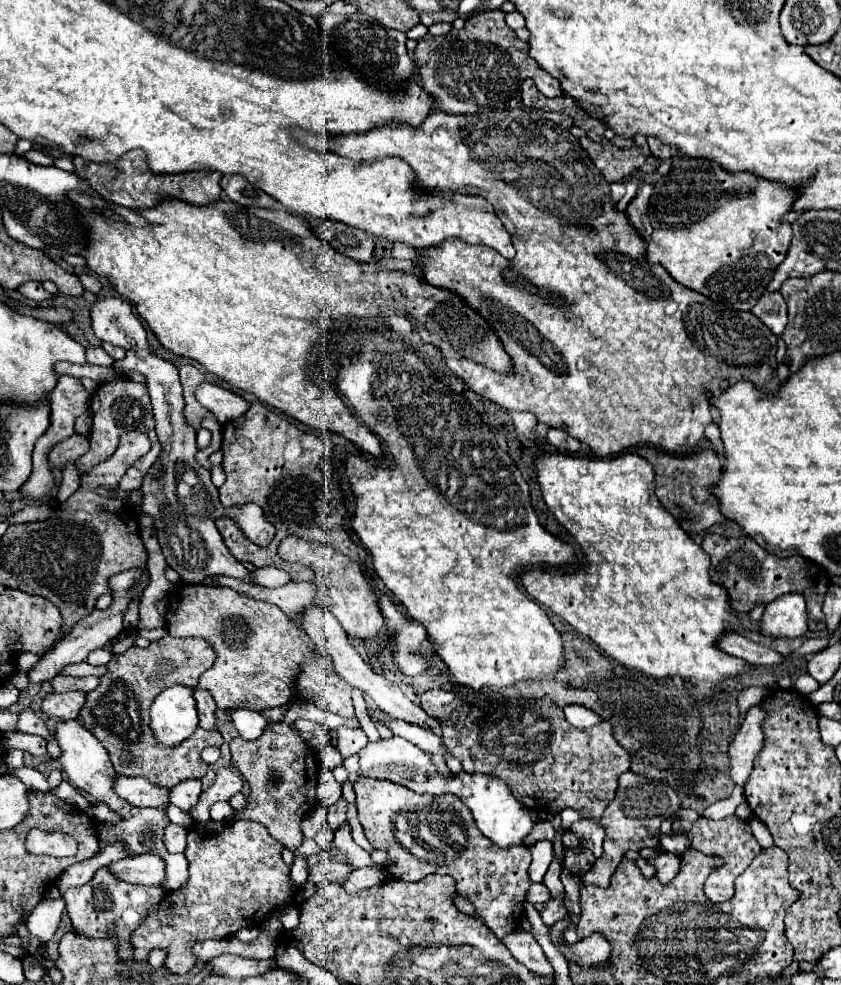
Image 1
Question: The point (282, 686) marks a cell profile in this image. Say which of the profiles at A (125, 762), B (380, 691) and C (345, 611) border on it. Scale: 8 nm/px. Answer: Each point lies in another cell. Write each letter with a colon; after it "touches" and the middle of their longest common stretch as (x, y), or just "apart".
A: touches (196, 637)
B: touches (307, 635)
C: apart

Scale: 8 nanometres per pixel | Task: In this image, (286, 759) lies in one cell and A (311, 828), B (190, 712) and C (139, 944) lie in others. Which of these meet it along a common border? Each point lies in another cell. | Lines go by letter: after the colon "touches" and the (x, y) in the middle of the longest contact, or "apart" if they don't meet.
A: touches (303, 819)
B: apart
C: touches (263, 826)

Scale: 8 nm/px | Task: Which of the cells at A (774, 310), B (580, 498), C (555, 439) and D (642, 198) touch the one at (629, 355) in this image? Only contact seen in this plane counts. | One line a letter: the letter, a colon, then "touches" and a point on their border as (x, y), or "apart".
A: touches (763, 324)
B: touches (612, 455)
C: touches (567, 432)
D: touches (635, 226)

